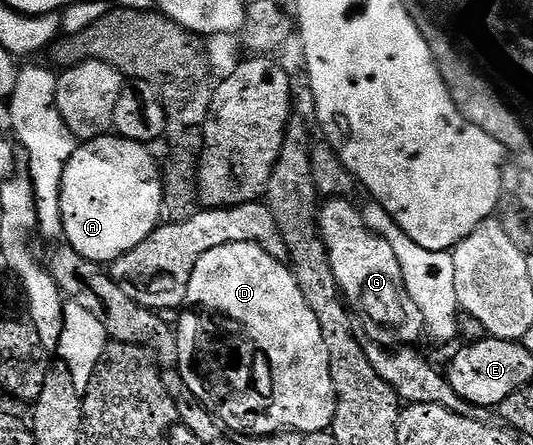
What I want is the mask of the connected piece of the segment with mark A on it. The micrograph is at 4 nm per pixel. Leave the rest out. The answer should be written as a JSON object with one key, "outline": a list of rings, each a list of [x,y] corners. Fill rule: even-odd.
{"outline":[[[117,134],[97,136],[75,147],[68,166],[64,166],[64,178],[60,186],[60,214],[64,218],[64,240],[76,254],[92,262],[109,266],[128,250],[136,250],[144,238],[154,233],[163,219],[162,173],[160,164],[154,161],[151,149],[144,144],[126,140]]]}

